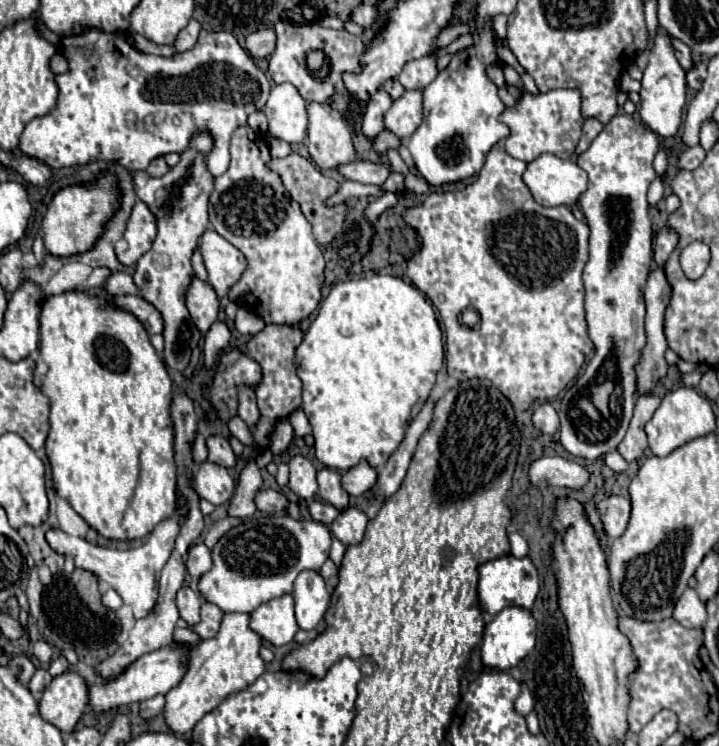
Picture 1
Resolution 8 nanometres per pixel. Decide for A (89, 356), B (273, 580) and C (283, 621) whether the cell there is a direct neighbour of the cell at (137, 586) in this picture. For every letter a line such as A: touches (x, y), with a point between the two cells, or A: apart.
A: touches (164, 518)
B: apart
C: apart

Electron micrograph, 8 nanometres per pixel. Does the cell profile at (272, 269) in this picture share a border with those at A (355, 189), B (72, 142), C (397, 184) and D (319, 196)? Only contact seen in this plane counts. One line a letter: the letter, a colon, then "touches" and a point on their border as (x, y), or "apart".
A: apart
B: touches (229, 151)
C: apart
D: touches (297, 202)

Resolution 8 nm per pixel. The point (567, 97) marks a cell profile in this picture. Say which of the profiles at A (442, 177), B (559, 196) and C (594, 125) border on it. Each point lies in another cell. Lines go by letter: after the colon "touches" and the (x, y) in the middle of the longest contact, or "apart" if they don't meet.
A: touches (503, 123)
B: touches (551, 154)
C: touches (580, 137)

